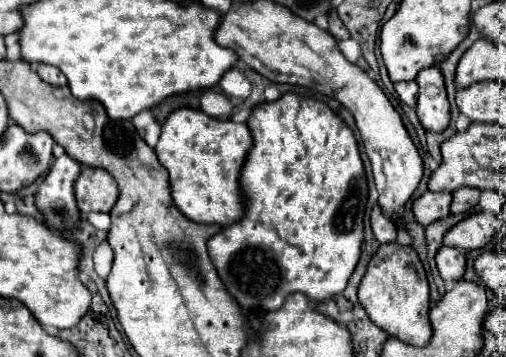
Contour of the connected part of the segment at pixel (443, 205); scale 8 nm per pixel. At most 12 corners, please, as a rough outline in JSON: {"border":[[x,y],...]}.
{"border":[[425,191],[413,215],[425,227],[449,215],[451,193]]}

